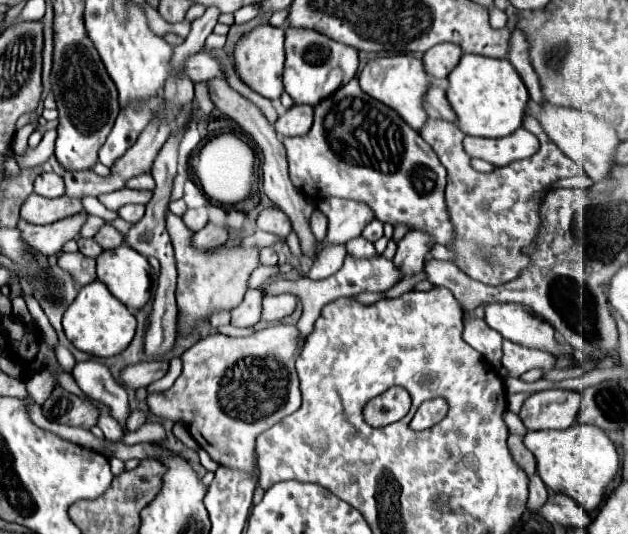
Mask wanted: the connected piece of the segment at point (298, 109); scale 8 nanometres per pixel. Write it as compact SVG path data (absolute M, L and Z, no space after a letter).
M293 105L277 119L275 131L281 137L293 137L293 135L305 135L311 129L311 125L313 125L313 107Z

